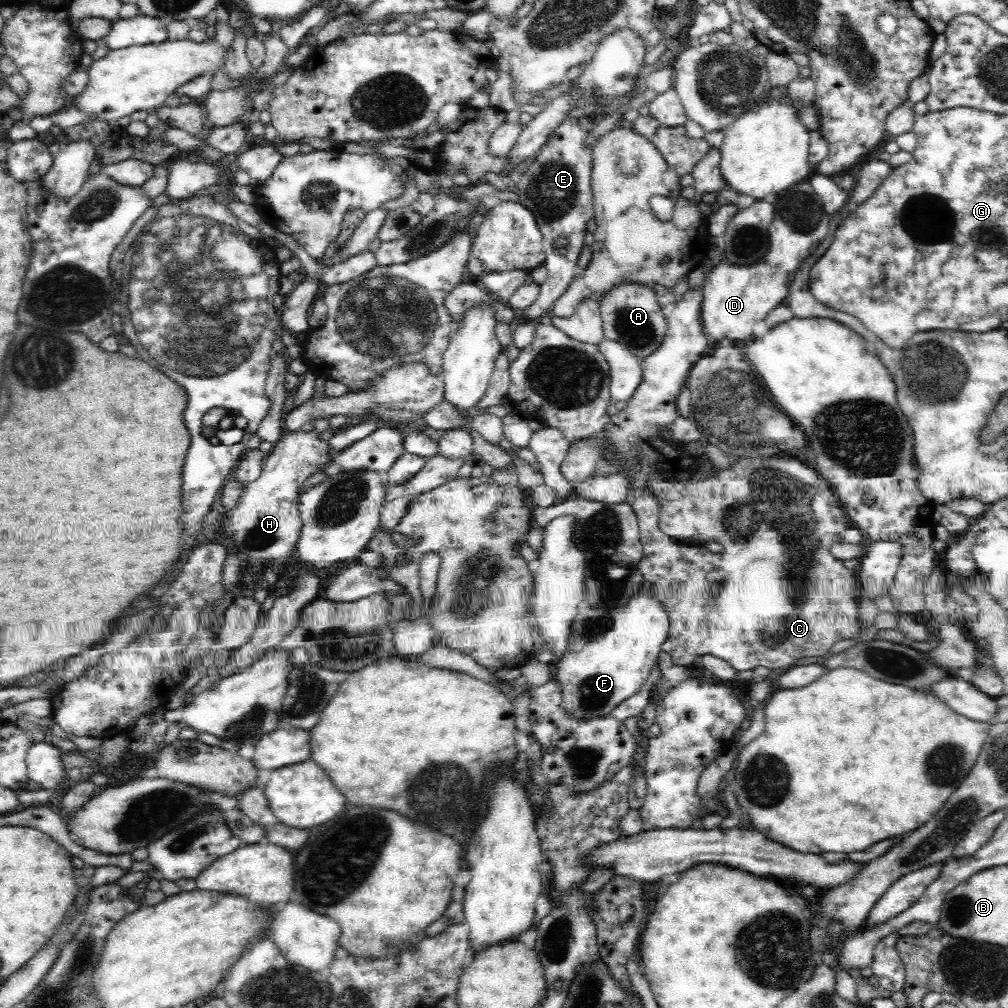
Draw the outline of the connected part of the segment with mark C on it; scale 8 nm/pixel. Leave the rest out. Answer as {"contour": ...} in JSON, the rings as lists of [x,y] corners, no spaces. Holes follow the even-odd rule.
{"contour":[[[728,454],[729,457],[735,457],[735,461],[733,462],[733,467],[731,469],[716,469],[714,468],[707,468],[707,466],[694,466],[692,470],[688,470],[688,472],[680,473],[680,474],[666,474],[666,476],[654,476],[654,478],[650,478],[648,480],[647,486],[629,486],[631,474],[627,471],[627,468],[621,466],[621,462],[618,462],[618,472],[616,474],[608,474],[608,476],[590,476],[590,478],[586,478],[584,482],[581,482],[577,488],[575,488],[574,494],[579,494],[592,502],[606,502],[608,504],[618,504],[618,502],[627,502],[633,508],[635,512],[636,518],[638,519],[639,524],[639,533],[640,533],[640,540],[641,545],[643,546],[643,553],[644,556],[642,560],[639,562],[639,573],[643,576],[644,582],[646,584],[652,584],[651,586],[651,594],[662,603],[662,607],[666,610],[668,617],[669,617],[669,634],[668,639],[664,642],[662,646],[662,652],[666,652],[668,655],[672,657],[672,661],[676,663],[676,665],[680,666],[687,666],[689,667],[692,664],[695,664],[695,659],[697,656],[704,656],[704,655],[712,655],[716,658],[722,659],[728,664],[732,665],[733,668],[739,673],[744,672],[747,670],[754,670],[754,668],[759,668],[758,666],[763,666],[764,668],[768,668],[770,671],[780,669],[782,672],[788,671],[794,667],[794,662],[796,660],[800,660],[800,658],[808,658],[808,656],[825,656],[828,654],[829,650],[834,646],[835,642],[846,640],[846,639],[855,639],[860,635],[861,628],[859,622],[859,599],[860,599],[860,589],[858,589],[858,583],[856,583],[856,571],[847,569],[844,567],[842,563],[843,560],[837,559],[834,557],[834,554],[830,552],[830,546],[834,544],[834,542],[841,542],[840,534],[848,528],[848,524],[846,524],[846,513],[842,510],[841,505],[839,504],[838,497],[834,494],[833,490],[830,490],[831,486],[828,486],[828,482],[822,476],[816,474],[812,468],[808,468],[806,464],[802,464],[800,460],[796,460],[796,458],[786,458],[786,456],[774,455],[774,456],[758,456],[758,458],[752,458],[751,456],[731,456]],[[706,542],[718,542],[718,544],[722,544],[722,552],[721,553],[712,553],[704,547],[704,543]],[[712,571],[721,571],[721,581],[720,582],[713,582],[711,586],[711,590],[708,589],[707,581],[706,581],[706,574]],[[796,574],[798,576],[802,576],[802,580],[804,582],[784,582],[784,578],[796,578]]]}

